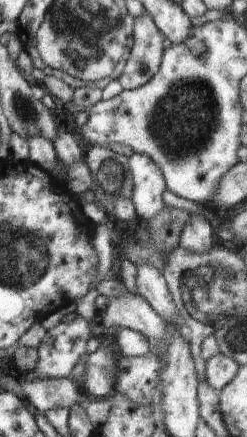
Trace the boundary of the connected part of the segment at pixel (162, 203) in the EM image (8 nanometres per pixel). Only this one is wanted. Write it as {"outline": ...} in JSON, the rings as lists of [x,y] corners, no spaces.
{"outline":[[[135,152],[127,161],[133,177],[131,202],[138,218],[144,223],[149,223],[167,205],[167,199],[164,198],[168,192],[165,179],[157,165],[147,155]]]}

